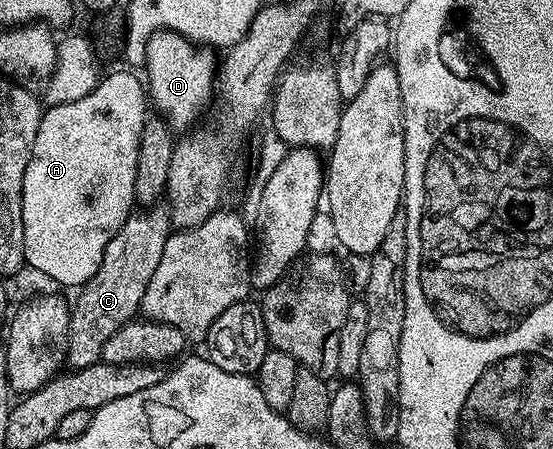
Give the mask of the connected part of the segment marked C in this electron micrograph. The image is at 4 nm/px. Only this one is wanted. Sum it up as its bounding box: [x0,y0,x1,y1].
[65,206,170,369]

